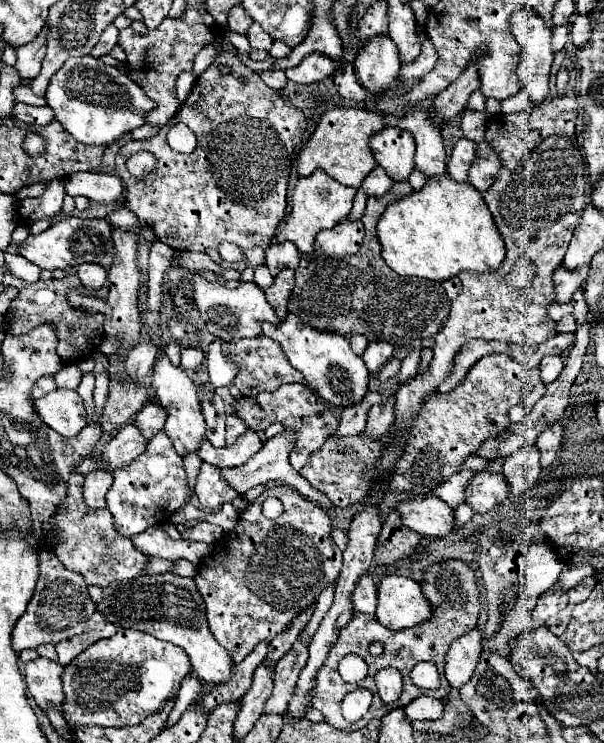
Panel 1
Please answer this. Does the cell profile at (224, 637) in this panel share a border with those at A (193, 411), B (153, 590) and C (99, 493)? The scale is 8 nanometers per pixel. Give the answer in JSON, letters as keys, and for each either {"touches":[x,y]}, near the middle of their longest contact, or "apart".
{"A":"apart","B":{"touches":[208,624]},"C":"apart"}

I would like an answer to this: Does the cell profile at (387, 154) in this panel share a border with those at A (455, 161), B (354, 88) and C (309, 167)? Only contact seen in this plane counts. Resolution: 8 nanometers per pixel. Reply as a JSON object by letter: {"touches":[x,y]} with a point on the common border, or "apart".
{"A":"apart","B":"apart","C":{"touches":[369,147]}}

